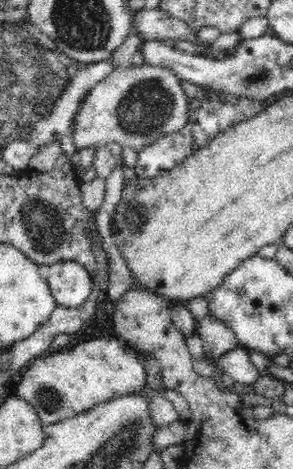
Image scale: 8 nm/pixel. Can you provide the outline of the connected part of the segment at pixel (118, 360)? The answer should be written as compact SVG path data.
M100 337L88 343L80 343L66 353L60 351L52 357L36 358L21 376L17 387L17 397L34 407L44 427L77 417L80 413L123 395L140 394L148 388L148 380L144 365L130 349L126 349L114 337Z

